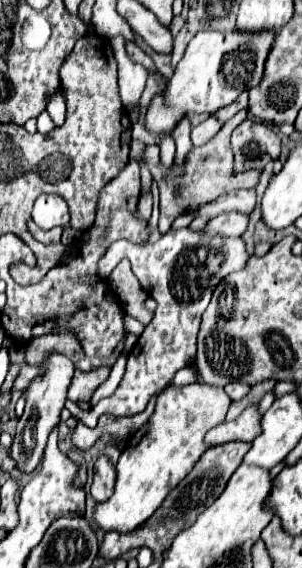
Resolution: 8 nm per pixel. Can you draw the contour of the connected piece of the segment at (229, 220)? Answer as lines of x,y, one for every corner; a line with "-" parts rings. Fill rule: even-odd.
225,212
217,218
211,218
203,232
207,236
241,236
247,228
247,214

